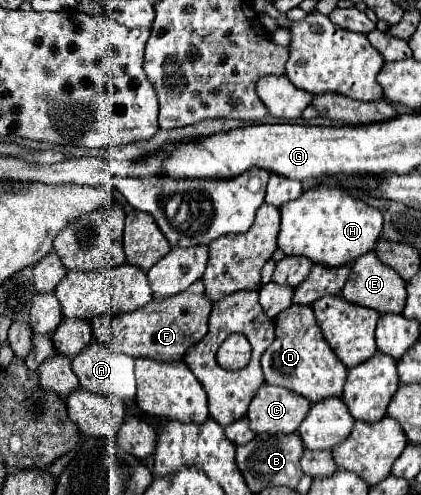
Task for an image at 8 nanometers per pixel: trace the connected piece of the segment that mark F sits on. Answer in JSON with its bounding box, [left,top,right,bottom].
[93,280,211,360]

